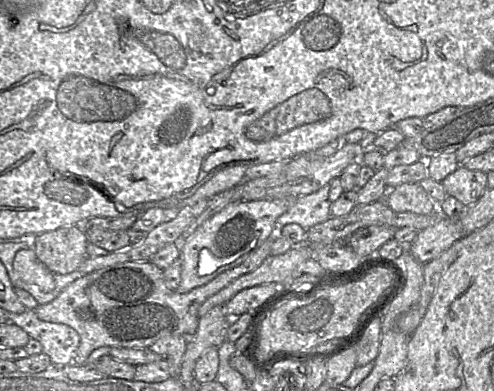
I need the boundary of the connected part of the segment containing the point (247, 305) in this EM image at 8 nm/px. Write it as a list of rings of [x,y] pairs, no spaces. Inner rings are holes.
[[[269,283],[244,289],[225,304],[225,313],[228,317],[249,313],[254,307],[267,301],[281,286],[280,283]]]

